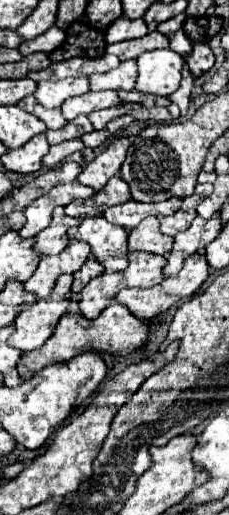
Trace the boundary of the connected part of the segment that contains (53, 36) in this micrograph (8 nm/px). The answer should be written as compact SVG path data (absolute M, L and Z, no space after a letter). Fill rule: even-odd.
M53 25L45 33L41 33L39 37L29 39L29 41L23 41L21 47L19 47L19 51L23 55L31 55L31 53L37 53L37 51L51 53L53 49L57 49L63 43L63 39L65 39L65 33L57 25Z

